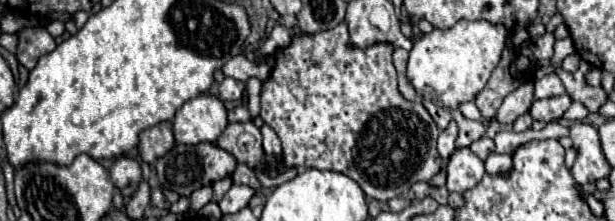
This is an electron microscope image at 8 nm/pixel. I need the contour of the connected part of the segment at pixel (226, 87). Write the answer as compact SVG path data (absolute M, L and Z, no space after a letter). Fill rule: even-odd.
M225 78L221 84L219 84L219 98L225 102L225 100L241 100L243 96L243 90L245 90L245 84L235 80L235 78Z

